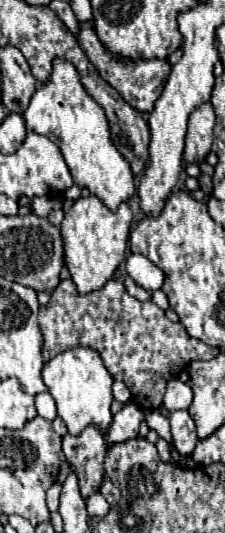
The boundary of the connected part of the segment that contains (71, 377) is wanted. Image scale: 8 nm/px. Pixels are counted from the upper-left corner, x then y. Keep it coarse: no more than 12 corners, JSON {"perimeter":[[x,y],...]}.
{"perimeter":[[98,351],[46,361],[44,383],[68,433],[106,431],[112,375]]}

